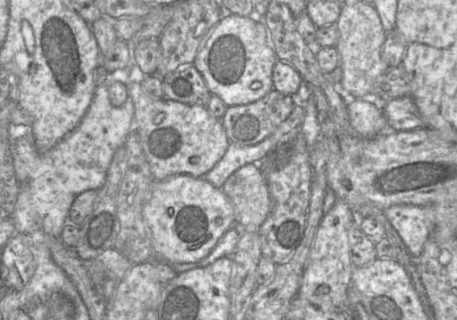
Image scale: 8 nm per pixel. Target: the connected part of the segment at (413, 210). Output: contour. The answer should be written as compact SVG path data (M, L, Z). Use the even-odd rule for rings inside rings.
M398 204L386 208L383 212L410 254L414 258L419 257L435 224L433 205Z

